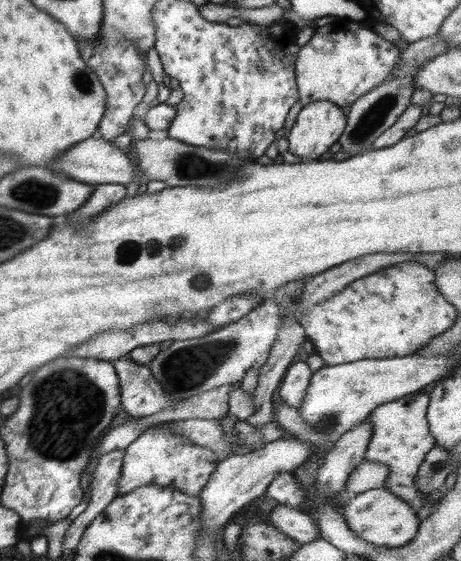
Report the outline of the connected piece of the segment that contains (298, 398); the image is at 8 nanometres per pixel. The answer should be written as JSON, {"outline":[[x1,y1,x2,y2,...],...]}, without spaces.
{"outline":[[298,361,291,364,286,370,282,386,278,390,281,402,298,410,302,404,302,398,306,396,306,390,310,386,312,376,313,374,306,362]]}

